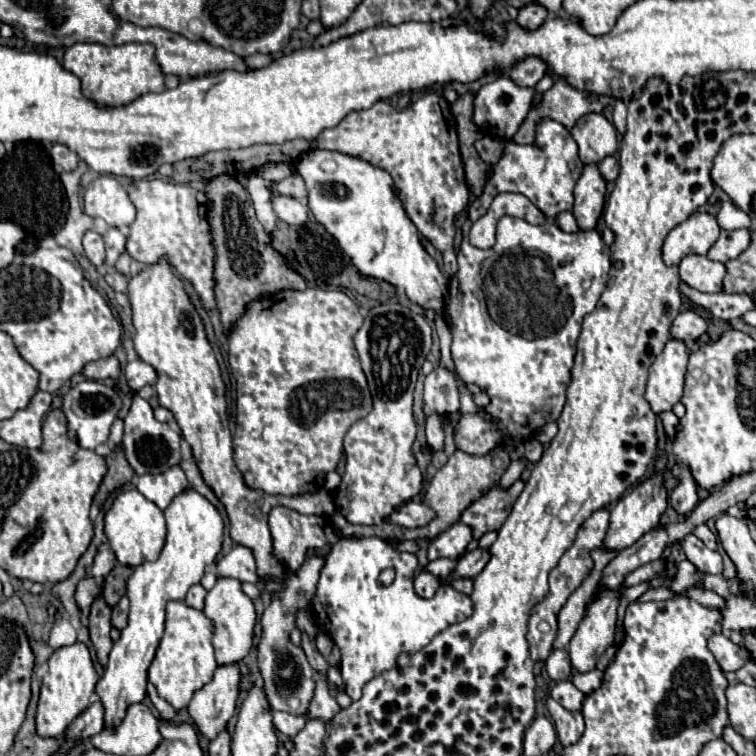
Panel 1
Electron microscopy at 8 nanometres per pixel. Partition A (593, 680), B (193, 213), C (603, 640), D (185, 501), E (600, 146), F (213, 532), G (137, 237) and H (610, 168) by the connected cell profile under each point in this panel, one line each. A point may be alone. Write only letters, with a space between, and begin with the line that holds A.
A
B G
C
D F
E
H

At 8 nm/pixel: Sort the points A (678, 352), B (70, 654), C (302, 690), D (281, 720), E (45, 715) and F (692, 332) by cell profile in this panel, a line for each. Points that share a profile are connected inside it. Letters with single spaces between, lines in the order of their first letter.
A
B E
C
D
F

